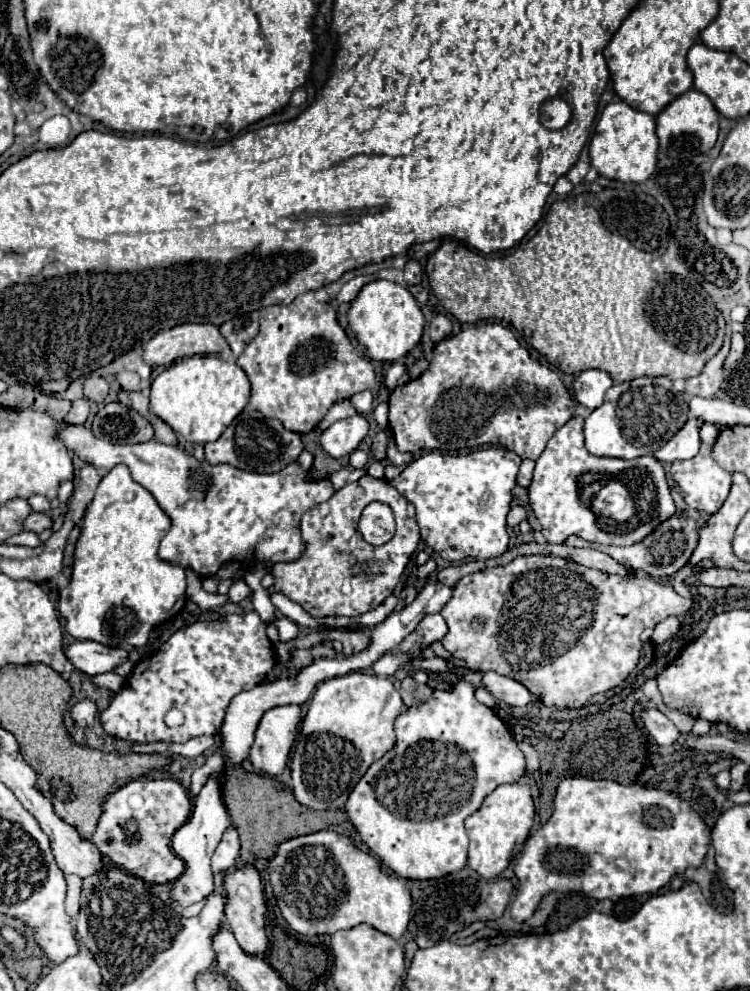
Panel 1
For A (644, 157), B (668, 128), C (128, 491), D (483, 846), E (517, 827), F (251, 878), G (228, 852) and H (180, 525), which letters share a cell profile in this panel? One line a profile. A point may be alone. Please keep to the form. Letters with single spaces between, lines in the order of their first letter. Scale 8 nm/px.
A
B
C
D E
F
G
H

